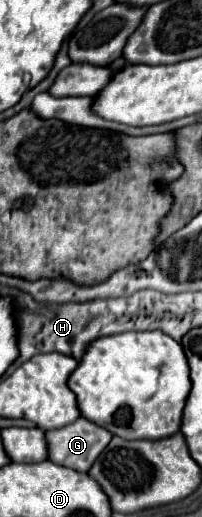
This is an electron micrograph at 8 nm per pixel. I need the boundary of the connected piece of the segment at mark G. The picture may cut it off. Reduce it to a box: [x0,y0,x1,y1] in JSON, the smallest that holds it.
[47,418,111,472]

